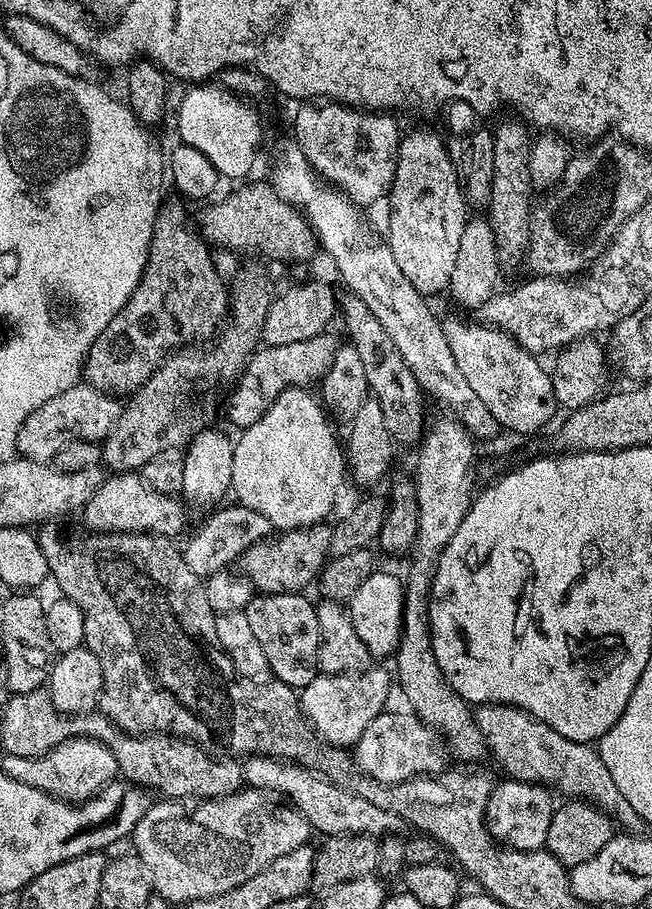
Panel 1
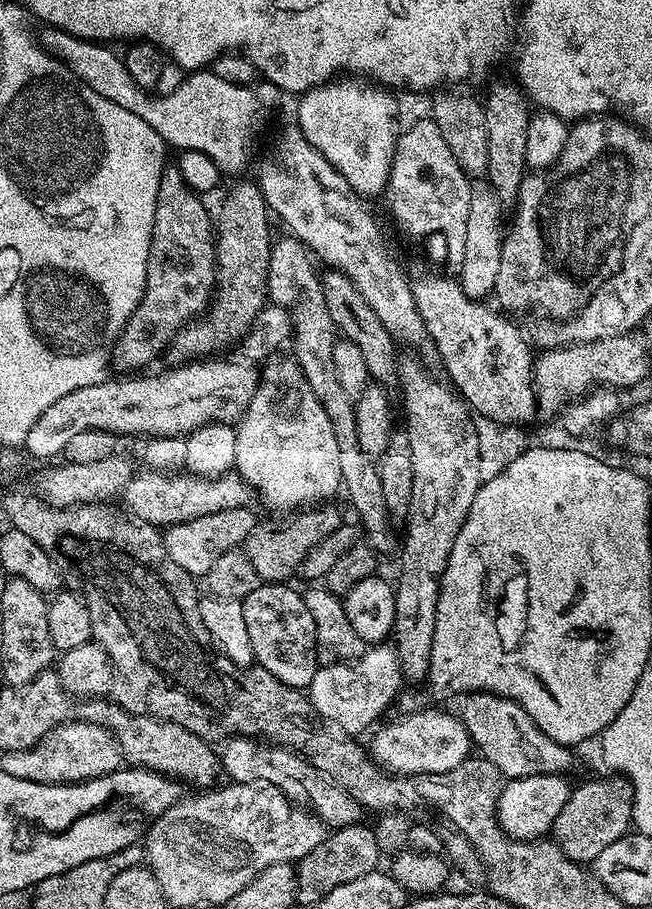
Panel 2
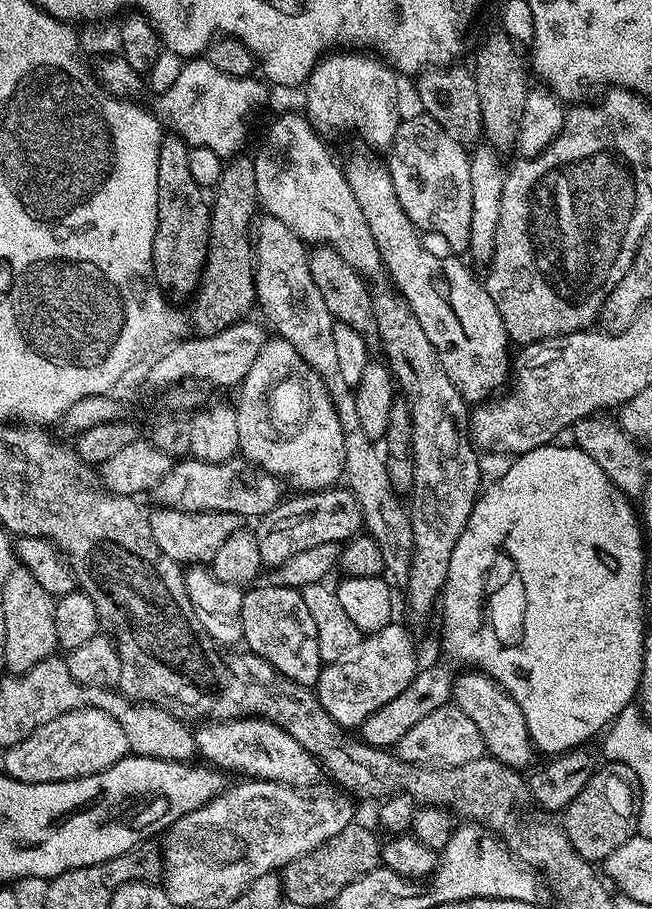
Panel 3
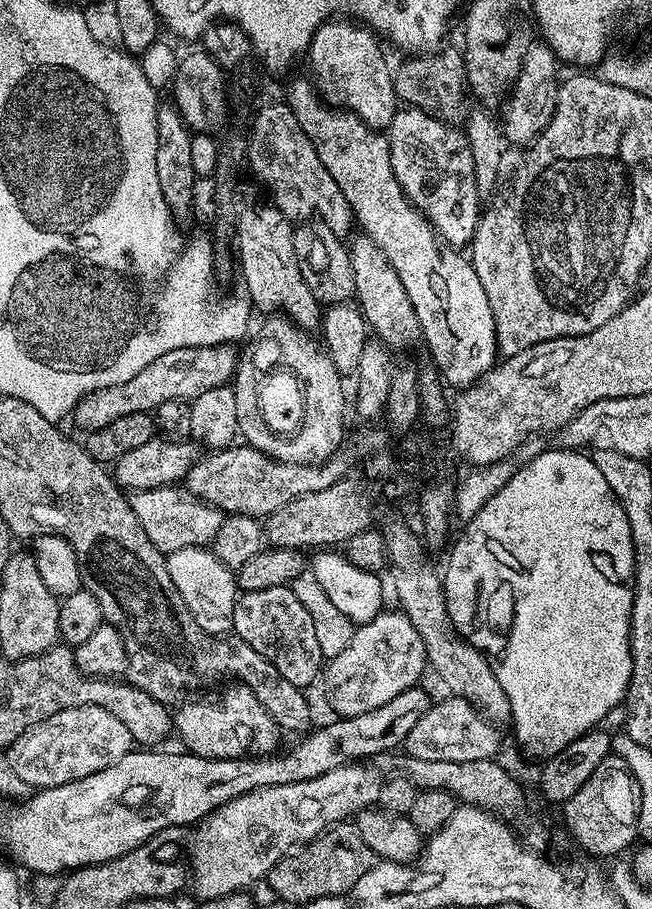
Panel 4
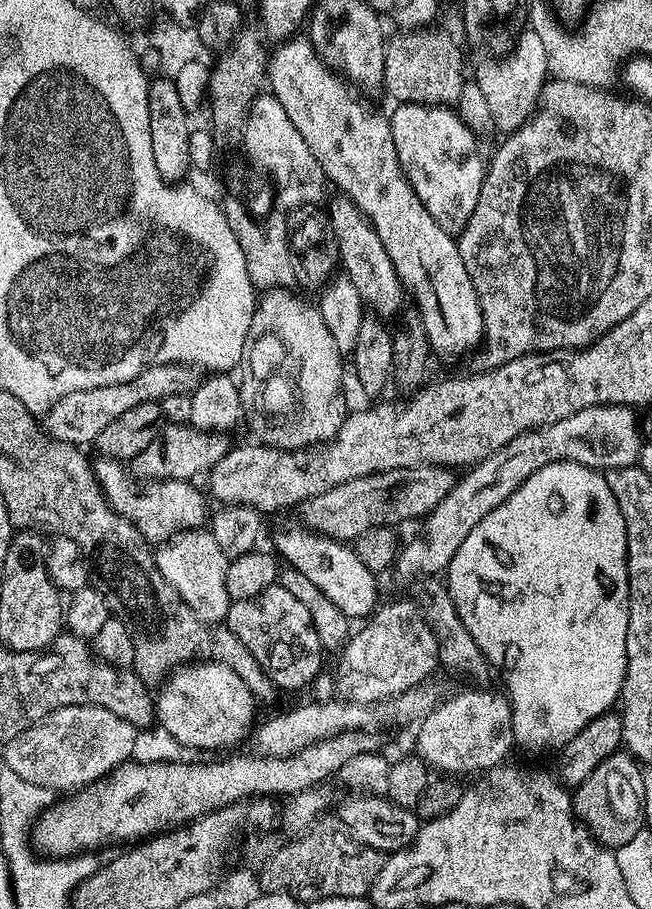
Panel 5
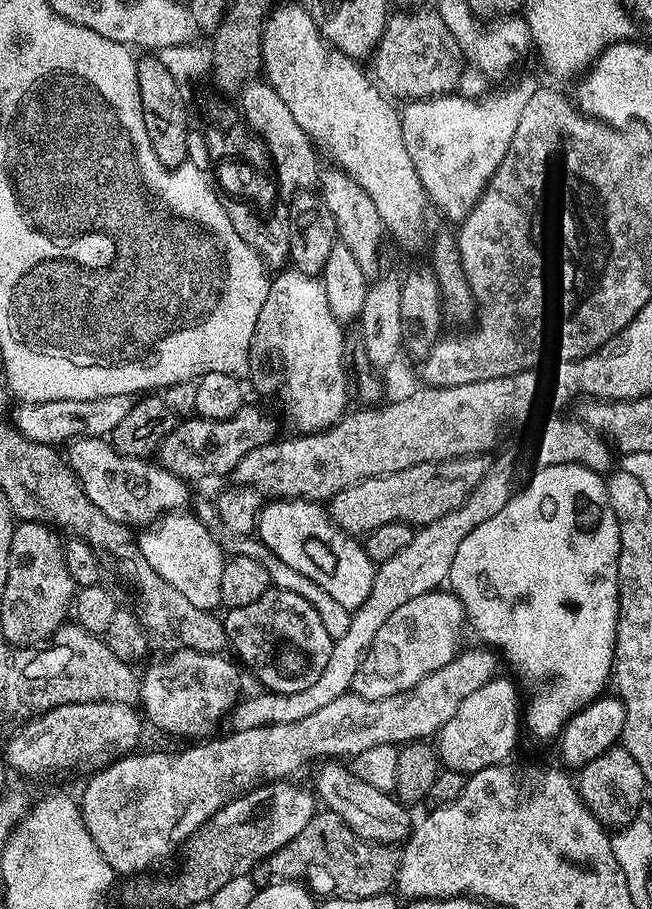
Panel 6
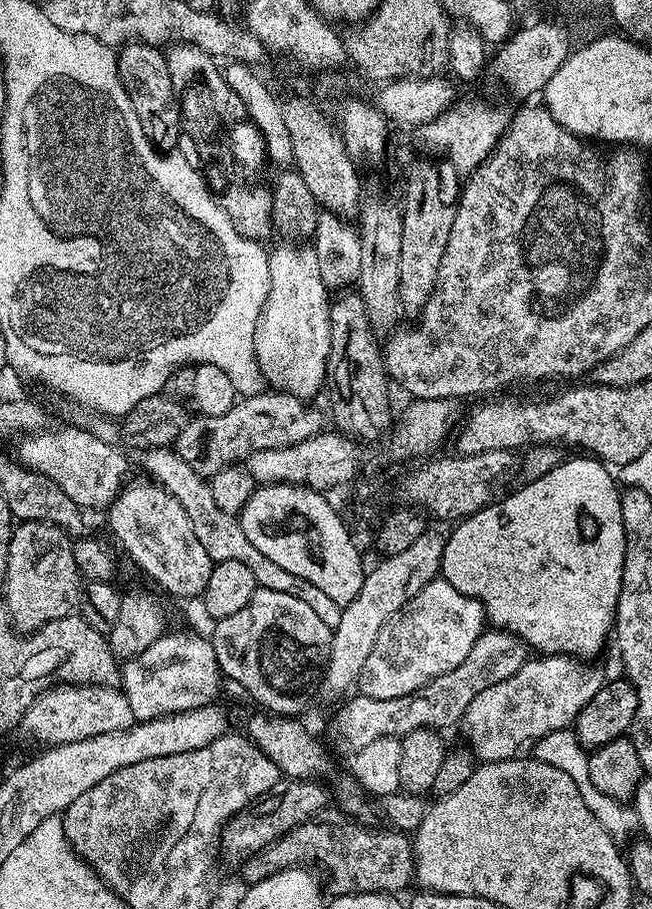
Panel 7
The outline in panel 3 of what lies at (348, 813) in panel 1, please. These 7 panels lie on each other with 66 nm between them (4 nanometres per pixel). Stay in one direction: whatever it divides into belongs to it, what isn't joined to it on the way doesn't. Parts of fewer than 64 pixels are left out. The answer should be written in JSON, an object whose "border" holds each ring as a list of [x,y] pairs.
{"border":[[[241,718],[204,722],[195,729],[194,735],[197,753],[209,765],[225,773],[241,772],[244,778],[273,780],[279,784],[289,784],[292,788],[313,787],[319,781],[316,779],[322,776],[320,761],[302,747],[298,738],[290,738],[286,730],[274,726],[274,722],[269,720]]]}

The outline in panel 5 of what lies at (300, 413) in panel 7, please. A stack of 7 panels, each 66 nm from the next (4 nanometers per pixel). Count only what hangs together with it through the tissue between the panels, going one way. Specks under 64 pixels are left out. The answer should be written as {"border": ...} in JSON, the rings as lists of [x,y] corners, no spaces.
{"border":[[[168,424],[160,437],[142,454],[138,454],[130,461],[130,471],[137,480],[151,482],[153,480],[186,480],[195,481],[195,476],[211,473],[222,458],[226,458],[230,447],[229,437],[223,432],[204,432],[200,428],[193,428],[191,424]]]}

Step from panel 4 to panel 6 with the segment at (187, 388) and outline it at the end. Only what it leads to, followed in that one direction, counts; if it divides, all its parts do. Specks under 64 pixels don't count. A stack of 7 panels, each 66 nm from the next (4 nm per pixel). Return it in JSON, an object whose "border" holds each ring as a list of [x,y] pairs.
{"border":[[[111,396],[97,400],[47,400],[37,404],[21,403],[16,412],[15,431],[39,444],[63,445],[82,436],[111,437],[114,426],[134,403],[131,396]]]}

